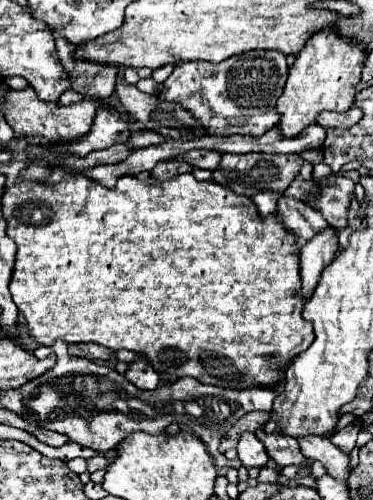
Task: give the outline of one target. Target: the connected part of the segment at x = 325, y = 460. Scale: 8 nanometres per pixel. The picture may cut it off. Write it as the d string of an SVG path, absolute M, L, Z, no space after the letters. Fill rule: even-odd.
M304 437L300 439L300 451L304 457L312 461L320 461L326 467L326 473L334 477L336 481L348 483L350 477L350 455L332 445L330 439L320 439L320 437Z

